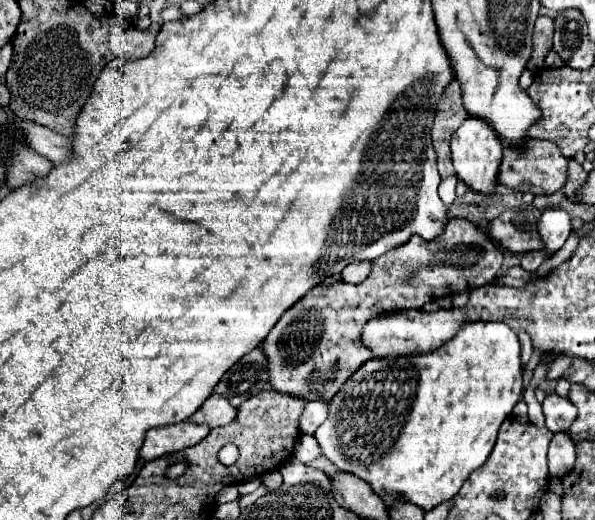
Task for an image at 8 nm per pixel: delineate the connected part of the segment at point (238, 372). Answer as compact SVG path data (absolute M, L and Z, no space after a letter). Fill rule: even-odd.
M256 348L222 376L214 392L228 398L230 404L240 406L250 396L256 396L258 392L270 388L272 386L268 382L268 360L264 358L262 348Z

